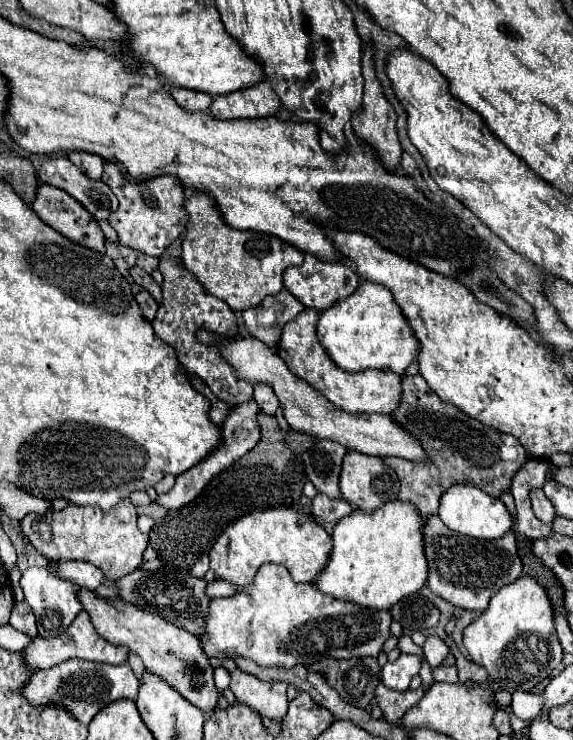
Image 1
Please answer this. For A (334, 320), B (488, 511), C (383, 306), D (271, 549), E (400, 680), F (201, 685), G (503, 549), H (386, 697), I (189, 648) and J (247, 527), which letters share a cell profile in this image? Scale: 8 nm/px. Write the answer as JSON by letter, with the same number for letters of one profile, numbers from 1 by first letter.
{"A":1,"B":2,"C":1,"D":3,"E":4,"F":5,"G":6,"H":7,"I":5,"J":3}

